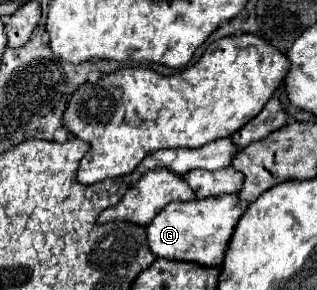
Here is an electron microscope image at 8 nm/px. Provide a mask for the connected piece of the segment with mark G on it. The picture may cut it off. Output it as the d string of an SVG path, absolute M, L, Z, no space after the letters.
M238 194L210 196L192 202L170 202L150 224L148 224L148 246L158 258L198 262L202 266L220 266L234 226L248 208Z

